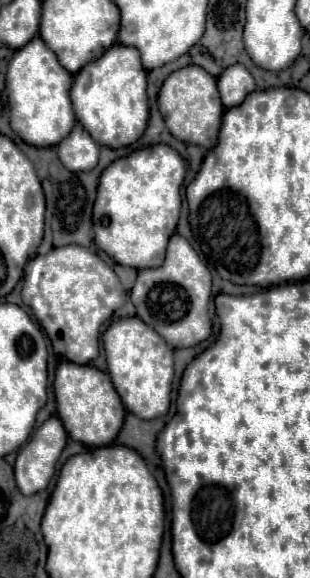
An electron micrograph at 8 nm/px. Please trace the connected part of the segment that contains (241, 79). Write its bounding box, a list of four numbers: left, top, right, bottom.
[218,64,254,108]

